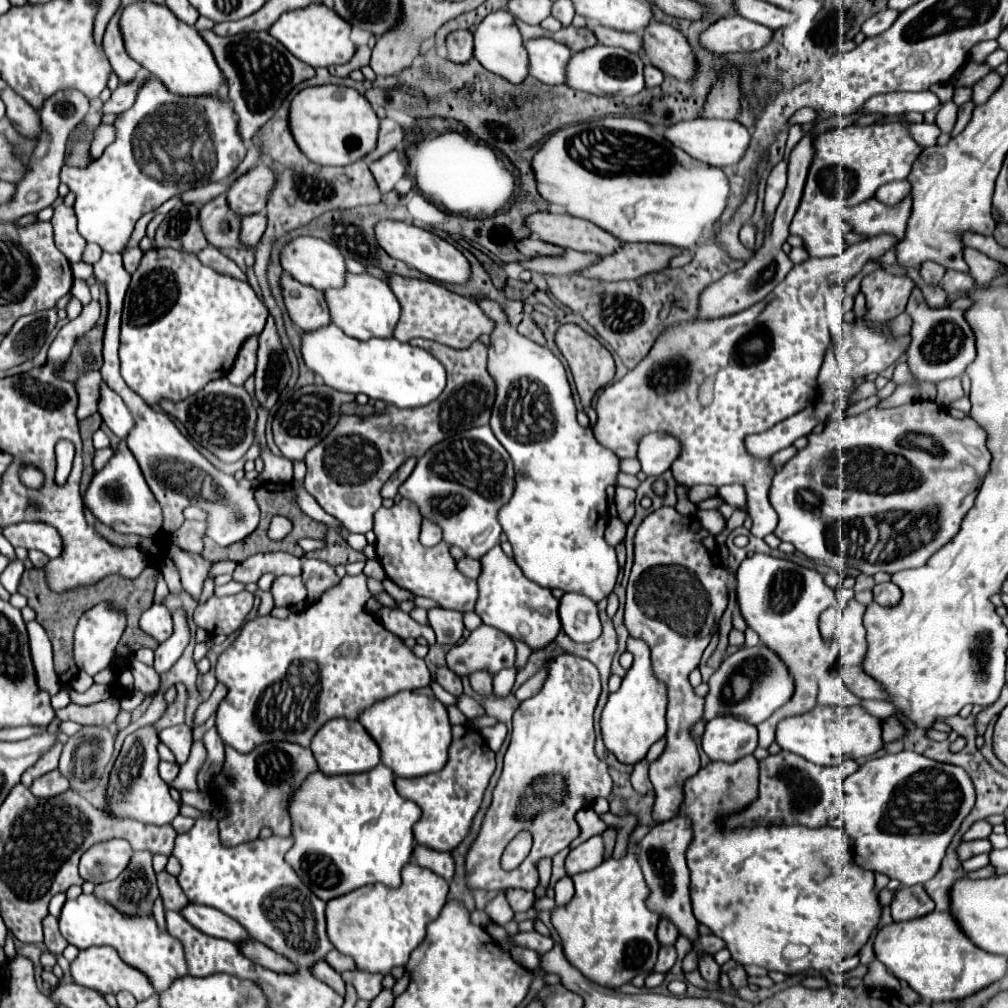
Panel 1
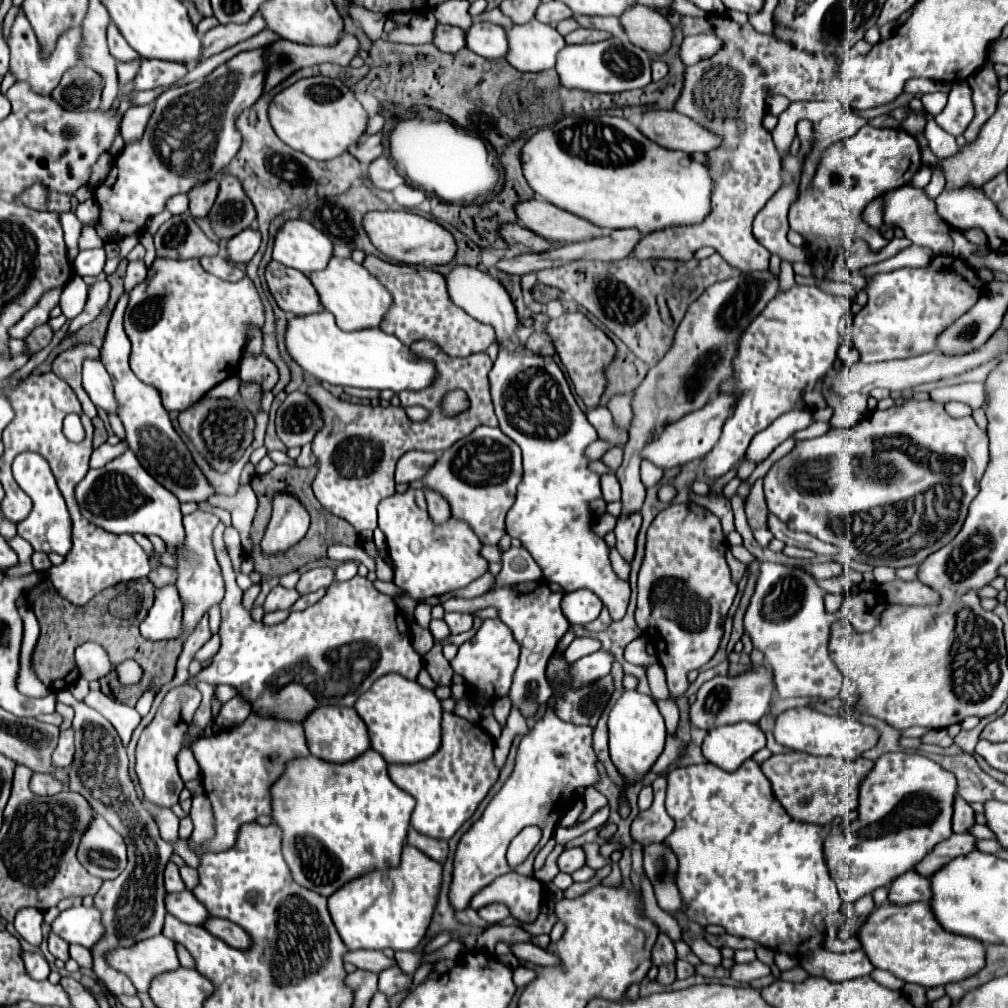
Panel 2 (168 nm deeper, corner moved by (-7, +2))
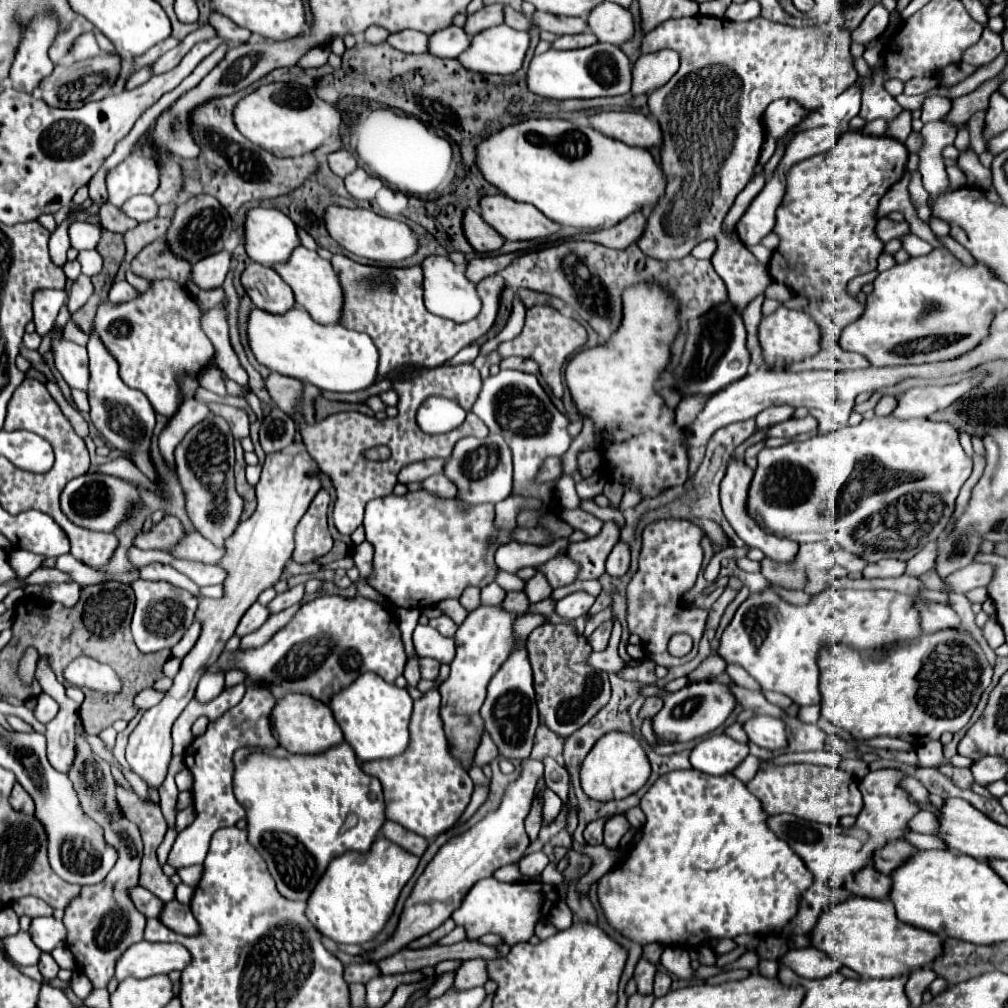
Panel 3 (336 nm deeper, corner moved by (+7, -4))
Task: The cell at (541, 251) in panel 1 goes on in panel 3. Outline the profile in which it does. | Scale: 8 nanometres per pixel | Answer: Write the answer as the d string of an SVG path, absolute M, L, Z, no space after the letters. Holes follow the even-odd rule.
M466 208L464 210L462 230L464 230L464 236L466 236L468 244L476 252L492 252L492 250L498 250L504 244L504 238L494 228L490 228L480 218L480 214L474 212L472 208Z

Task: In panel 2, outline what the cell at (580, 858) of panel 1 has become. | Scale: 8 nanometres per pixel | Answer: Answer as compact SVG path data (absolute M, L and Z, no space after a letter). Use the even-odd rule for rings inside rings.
M566 848L562 852L562 856L558 858L558 866L560 866L560 872L566 872L566 874L580 870L582 866L586 866L584 850L582 848Z

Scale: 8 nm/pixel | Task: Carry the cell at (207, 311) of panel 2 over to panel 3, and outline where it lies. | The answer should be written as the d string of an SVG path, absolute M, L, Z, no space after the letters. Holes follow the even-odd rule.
M156 280L152 282L150 290L140 294L136 300L122 302L122 304L104 302L98 308L98 314L94 318L94 330L90 334L96 334L102 340L102 344L106 344L106 350L114 356L114 360L120 366L120 378L124 380L124 384L144 392L152 402L154 410L170 418L174 416L178 408L178 398L180 398L180 388L176 382L178 376L180 374L196 376L214 358L214 346L200 328L202 312L204 310L198 306L196 300L192 300L192 296L188 296L184 286L174 284L172 280Z

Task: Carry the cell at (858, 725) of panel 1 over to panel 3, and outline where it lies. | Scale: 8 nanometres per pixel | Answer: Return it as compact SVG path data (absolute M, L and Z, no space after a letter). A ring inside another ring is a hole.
M752 716L748 722L742 724L748 740L758 744L760 748L776 750L788 744L788 730L786 724L772 716Z

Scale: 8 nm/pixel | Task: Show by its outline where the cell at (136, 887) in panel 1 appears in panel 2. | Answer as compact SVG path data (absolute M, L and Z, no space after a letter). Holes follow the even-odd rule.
M60 690L56 692L56 696L60 702L72 706L76 712L72 720L76 754L72 766L68 768L68 788L72 792L82 794L92 804L92 808L96 808L96 812L124 836L128 846L126 870L114 880L106 880L98 890L98 894L94 896L94 906L102 912L102 920L104 920L102 924L106 926L104 938L92 948L94 972L104 982L108 992L112 992L114 996L122 996L122 994L134 996L138 992L132 986L132 982L104 962L104 952L118 946L132 946L142 938L158 936L162 932L164 916L166 916L164 868L174 850L168 842L160 838L156 822L144 810L134 790L134 784L128 778L128 758L116 728L102 714L98 714L84 702L72 698L68 690Z

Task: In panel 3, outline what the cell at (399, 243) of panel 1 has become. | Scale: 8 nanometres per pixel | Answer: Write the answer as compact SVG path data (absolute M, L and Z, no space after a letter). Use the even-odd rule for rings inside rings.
M330 206L326 208L326 230L330 230L330 236L348 252L356 256L364 256L378 262L400 262L408 256L412 256L418 248L418 240L414 232L398 220L378 216L372 210L366 208L344 208L344 206Z

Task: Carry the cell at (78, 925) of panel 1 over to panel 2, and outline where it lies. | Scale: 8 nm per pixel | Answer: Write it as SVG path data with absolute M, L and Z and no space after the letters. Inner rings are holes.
M76 906L60 912L52 922L52 930L68 944L80 944L90 950L104 936L102 914L96 906Z

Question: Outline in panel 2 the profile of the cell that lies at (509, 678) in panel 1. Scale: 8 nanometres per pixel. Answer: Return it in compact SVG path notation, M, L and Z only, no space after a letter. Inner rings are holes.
M504 696L504 698L500 698L500 700L494 700L492 706L494 706L494 716L496 716L496 720L498 720L500 724L504 724L504 722L506 722L506 716L508 716L508 712L510 712L510 708L512 708L510 698Z

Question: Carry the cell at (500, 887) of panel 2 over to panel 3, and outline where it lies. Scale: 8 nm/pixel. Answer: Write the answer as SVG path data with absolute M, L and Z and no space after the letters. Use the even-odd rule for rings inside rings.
M494 878L478 880L468 896L464 898L462 906L452 914L456 926L466 928L468 940L478 940L484 934L496 934L502 938L504 944L514 946L518 942L528 942L534 934L534 926L548 918L552 906L558 902L558 894L554 886L544 882L516 882L504 884Z

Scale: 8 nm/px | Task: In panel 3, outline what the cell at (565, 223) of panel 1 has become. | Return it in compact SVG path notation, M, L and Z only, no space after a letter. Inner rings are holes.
M502 194L484 196L480 200L480 216L486 224L490 224L502 238L506 240L532 240L532 238L548 238L560 230L560 224L546 218L538 208L522 202L514 202Z

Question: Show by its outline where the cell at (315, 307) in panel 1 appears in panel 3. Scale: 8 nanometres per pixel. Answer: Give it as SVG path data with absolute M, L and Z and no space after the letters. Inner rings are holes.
M258 262L248 264L240 282L254 306L266 312L284 314L296 304L292 288L270 266L262 266Z

